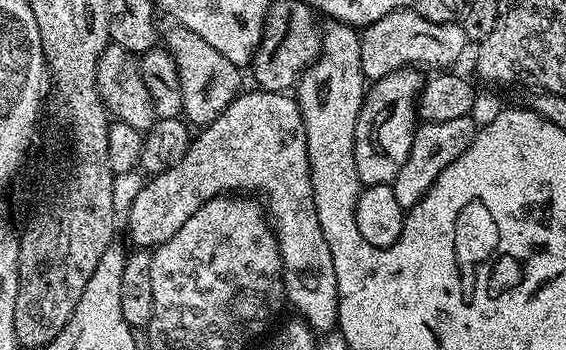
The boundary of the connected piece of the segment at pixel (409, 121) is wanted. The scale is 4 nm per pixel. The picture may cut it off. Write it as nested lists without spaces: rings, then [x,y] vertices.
[[[416,67],[396,69],[367,86],[352,136],[354,167],[358,167],[361,186],[391,185],[398,171],[402,171],[402,163],[406,163],[406,155],[410,155],[410,143],[414,143],[416,134],[418,94],[426,82],[420,73]]]

